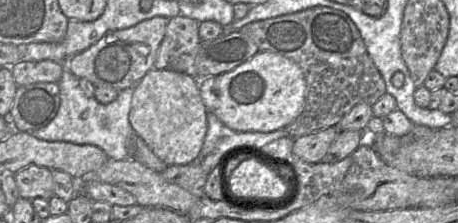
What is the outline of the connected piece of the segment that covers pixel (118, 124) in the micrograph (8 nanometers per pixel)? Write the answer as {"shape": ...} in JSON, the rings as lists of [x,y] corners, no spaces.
{"shape":[[[64,69],[58,86],[61,101],[56,116],[46,126],[30,133],[39,140],[95,145],[102,149],[110,159],[127,159],[128,138],[135,133],[129,122],[134,88],[123,89],[119,91],[114,101],[101,104],[94,97],[87,97],[84,94],[79,86],[79,78],[69,69]]]}

